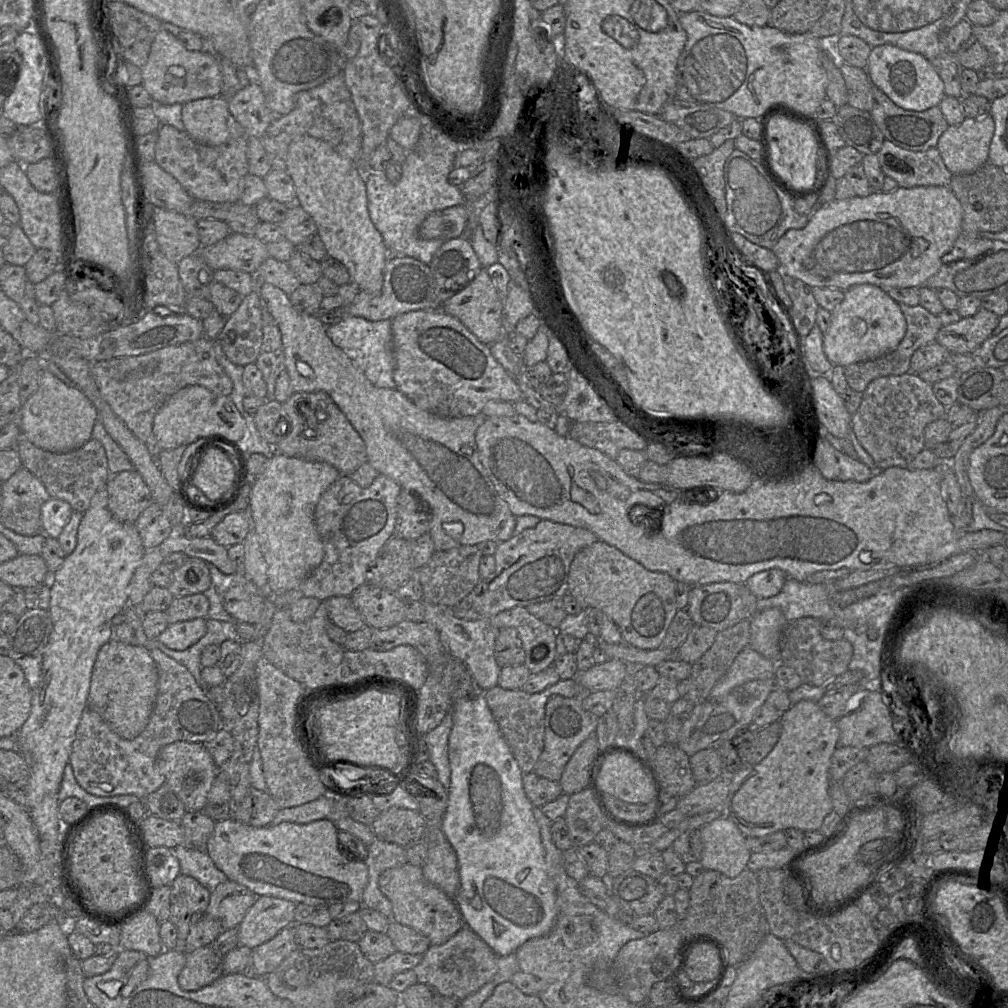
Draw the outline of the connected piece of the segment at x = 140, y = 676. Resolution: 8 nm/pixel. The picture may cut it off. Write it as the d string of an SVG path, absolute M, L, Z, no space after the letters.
M113 639L100 648L92 670L87 707L97 712L113 732L127 740L139 736L150 720L157 692L158 671L150 650Z

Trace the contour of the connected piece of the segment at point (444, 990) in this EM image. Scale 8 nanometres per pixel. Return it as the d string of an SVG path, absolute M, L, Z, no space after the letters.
M466 925L444 944L432 945L423 954L422 961L413 968L418 983L434 987L443 997L454 997L459 1000L463 1000L491 981L497 970L497 955L480 936Z

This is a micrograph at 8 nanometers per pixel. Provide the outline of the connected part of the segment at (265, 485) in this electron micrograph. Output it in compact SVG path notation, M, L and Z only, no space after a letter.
M275 452L263 471L251 482L250 530L256 531L267 564L265 595L280 595L297 589L321 564L324 547L314 521L314 510L322 493L341 473L325 462L307 461Z

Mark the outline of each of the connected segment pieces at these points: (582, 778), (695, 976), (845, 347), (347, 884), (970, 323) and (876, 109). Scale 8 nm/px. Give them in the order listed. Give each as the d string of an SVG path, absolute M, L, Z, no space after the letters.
M596 734L590 735L567 762L559 781L566 795L573 795L586 789L592 760L599 749Z
M696 942L688 949L684 971L693 982L712 981L719 966L719 954L712 944Z
M857 284L844 291L844 299L830 313L830 327L823 334L823 350L833 365L842 367L874 360L895 351L907 330L899 303L873 284Z
M234 818L217 821L205 850L229 880L235 881L258 896L272 896L296 904L325 905L361 902L368 882L368 867L364 861L350 859L350 854L339 844L335 823L327 819L308 824L282 822L277 825L254 827Z
M983 307L972 316L942 326L936 341L949 353L970 354L992 335L1000 317Z
M875 85L870 114L886 140L911 151L925 151L936 147L940 136L949 126L939 106L924 111L906 110L896 105Z

